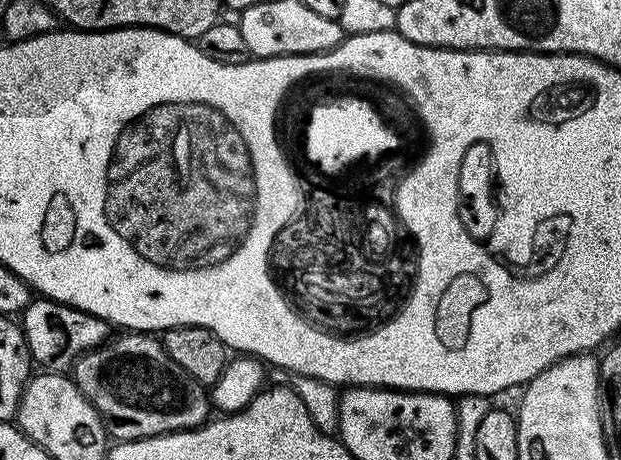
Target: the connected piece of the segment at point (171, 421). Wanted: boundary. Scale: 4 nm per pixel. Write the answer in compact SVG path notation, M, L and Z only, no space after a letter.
M126 331L121 335L123 337L115 336L109 343L82 354L72 370L72 380L96 407L106 423L107 434L115 442L139 441L165 433L179 433L182 429L196 429L211 420L212 402L209 392L166 354L157 336L146 331Z

